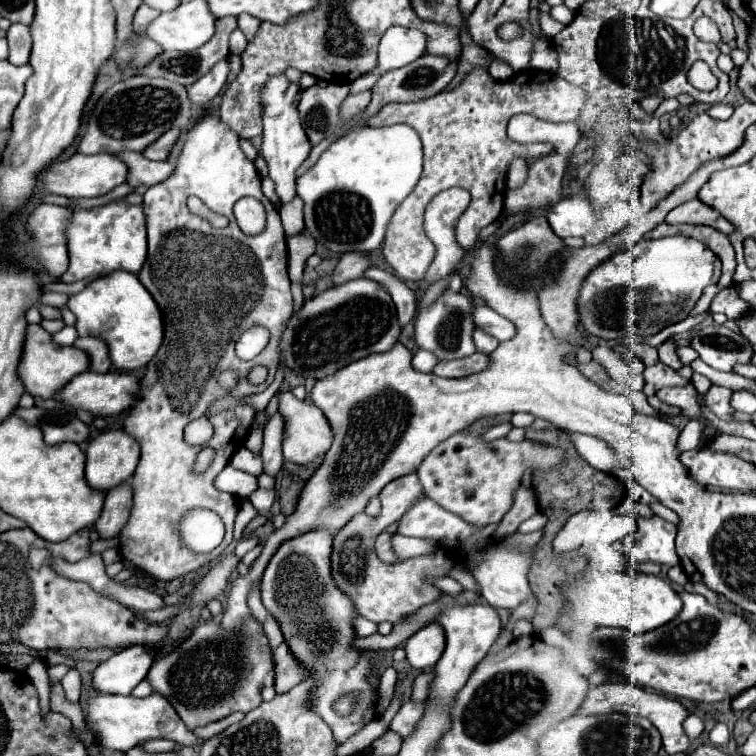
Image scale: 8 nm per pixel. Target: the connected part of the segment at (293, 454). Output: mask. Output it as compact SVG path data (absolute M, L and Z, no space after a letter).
M283 392L279 398L279 412L285 416L285 440L283 440L283 458L287 462L305 466L311 464L317 458L323 458L327 454L327 450L331 448L333 442L333 432L329 426L329 420L325 418L325 414L321 412L321 408L317 408L311 402L301 402L297 400L291 392Z

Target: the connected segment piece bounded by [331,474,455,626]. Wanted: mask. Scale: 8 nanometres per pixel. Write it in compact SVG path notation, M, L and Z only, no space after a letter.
M417 474L401 476L389 482L381 490L381 514L371 518L367 514L357 514L333 536L333 552L331 552L331 574L335 586L351 598L355 612L375 624L391 622L393 626L401 620L407 620L417 614L421 606L427 606L439 598L437 586L429 578L443 578L453 568L453 556L445 550L437 550L435 554L425 554L397 564L387 564L379 560L375 554L375 538L393 522L397 522L417 500L423 496L421 482Z

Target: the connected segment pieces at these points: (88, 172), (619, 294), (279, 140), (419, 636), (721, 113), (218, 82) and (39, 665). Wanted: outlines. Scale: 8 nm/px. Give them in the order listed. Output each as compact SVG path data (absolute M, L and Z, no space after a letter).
M75 154L69 160L55 162L47 168L45 174L45 186L53 194L61 196L103 196L111 192L115 186L123 184L127 180L127 166L113 154L95 154L95 156L85 156L85 154Z
M667 236L639 240L631 250L611 256L599 264L583 282L577 306L583 328L599 338L653 336L663 328L685 320L695 308L701 292L721 276L719 256L697 238Z
M273 76L261 92L263 104L263 144L261 156L269 166L269 176L275 180L275 192L281 202L289 202L295 196L295 170L311 152L311 144L301 128L297 106L293 104L299 92L297 84L291 84L285 76Z
M431 622L417 630L405 644L407 660L413 668L433 668L445 650L445 632L441 624Z
M716 104L707 111L707 114L717 120L727 120L733 112L734 109L731 106Z
M221 60L209 70L209 74L205 74L201 80L189 86L187 90L189 90L189 100L193 102L193 106L203 106L211 102L221 92L227 80L227 74L229 74L229 62Z
M35 662L27 668L27 674L31 678L31 682L35 684L37 692L39 692L39 702L43 714L50 712L50 683L47 674L47 668L43 662Z

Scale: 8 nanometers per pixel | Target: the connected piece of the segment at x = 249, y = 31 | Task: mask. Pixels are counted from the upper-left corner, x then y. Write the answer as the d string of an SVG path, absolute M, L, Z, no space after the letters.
M241 14L241 16L239 16L239 28L245 32L245 36L247 36L249 42L255 38L255 34L257 34L257 30L259 30L259 24L261 24L261 22L259 22L257 18L249 16L249 14Z

